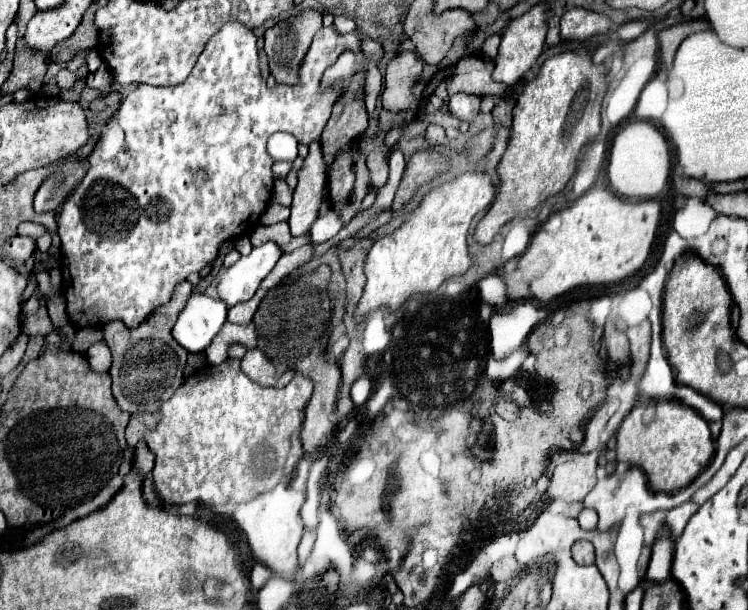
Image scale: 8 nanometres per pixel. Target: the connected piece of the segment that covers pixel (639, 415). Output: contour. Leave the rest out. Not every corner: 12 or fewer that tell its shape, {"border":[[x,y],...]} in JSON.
{"border":[[675,399],[641,401],[617,433],[617,461],[653,491],[709,465],[709,423]]}

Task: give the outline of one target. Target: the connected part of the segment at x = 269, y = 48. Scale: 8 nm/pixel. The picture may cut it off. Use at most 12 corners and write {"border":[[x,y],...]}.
{"border":[[303,11],[265,33],[277,83],[295,85],[321,29],[321,13]]}

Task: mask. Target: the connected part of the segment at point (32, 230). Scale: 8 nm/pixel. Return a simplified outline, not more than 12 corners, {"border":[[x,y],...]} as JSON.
{"border":[[21,223],[19,235],[39,239],[47,229],[39,223]]}

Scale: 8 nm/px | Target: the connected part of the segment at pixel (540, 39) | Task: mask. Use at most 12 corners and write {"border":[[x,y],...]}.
{"border":[[547,5],[503,33],[495,81],[515,85],[543,53]]}

